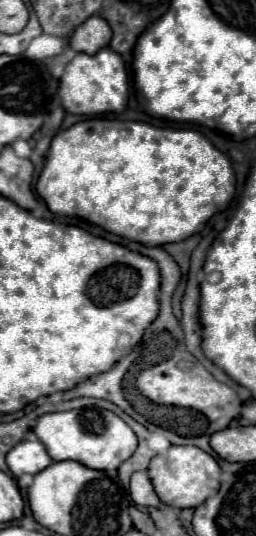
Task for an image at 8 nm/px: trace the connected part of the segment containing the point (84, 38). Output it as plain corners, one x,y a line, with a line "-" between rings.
90,16
84,24
80,24
72,38
70,46
74,52
84,52
84,54
96,54
98,50
106,48
112,40
110,26
106,24
104,18
100,16

